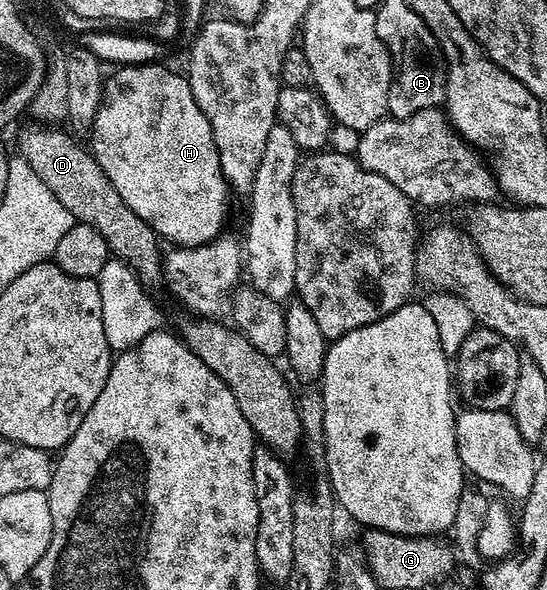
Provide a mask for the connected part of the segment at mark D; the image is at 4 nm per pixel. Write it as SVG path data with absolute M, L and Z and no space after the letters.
M28 123L28 128L19 132L18 155L53 190L57 202L69 210L76 222L93 226L101 238L105 238L107 251L112 257L124 260L134 270L136 276L144 282L159 280L163 274L164 253L159 253L160 237L129 206L125 206L125 198L117 194L117 186L109 182L105 170L86 147L83 148L74 140L76 137L70 131L62 132L59 126L40 126L38 123Z

